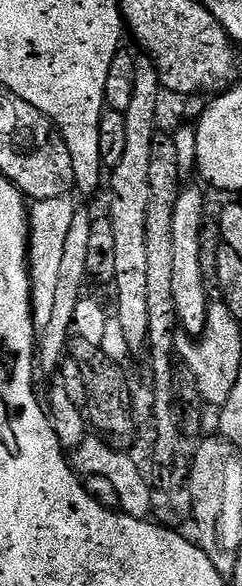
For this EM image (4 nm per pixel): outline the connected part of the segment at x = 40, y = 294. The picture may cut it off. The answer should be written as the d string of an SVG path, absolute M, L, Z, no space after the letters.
M69 196L43 198L32 201L29 208L29 277L33 280L33 325L39 330L50 325L54 311L63 246L66 245L67 232L71 230L71 220L78 210L78 205L71 201Z

